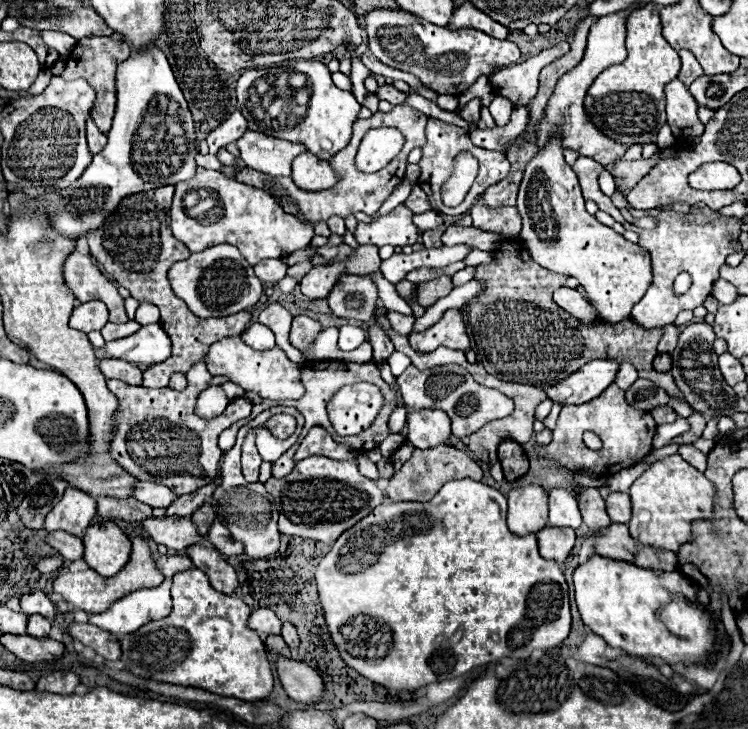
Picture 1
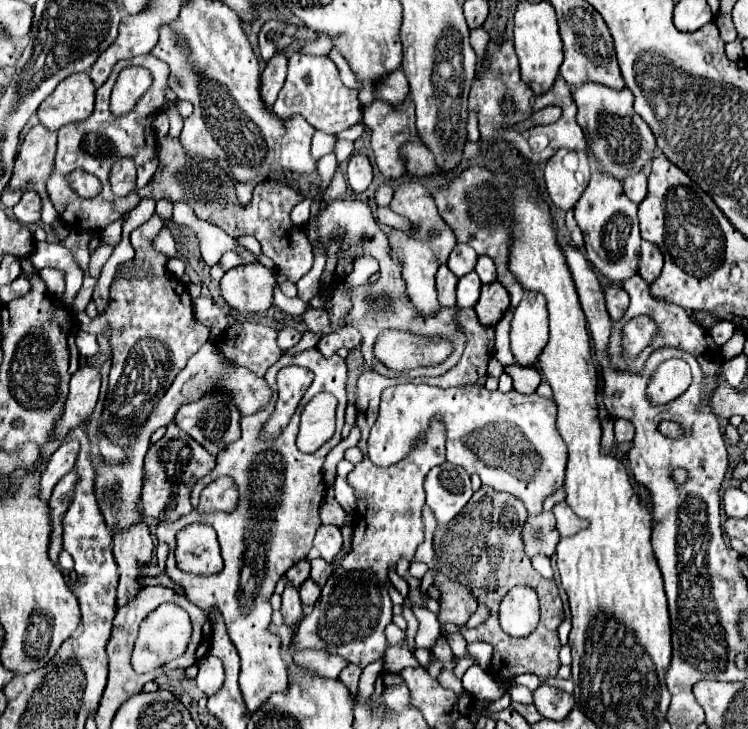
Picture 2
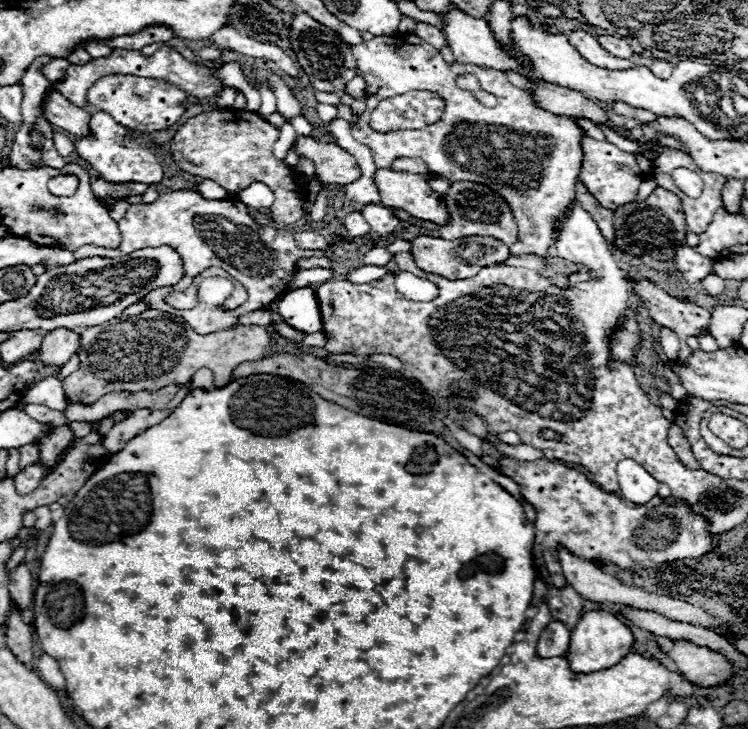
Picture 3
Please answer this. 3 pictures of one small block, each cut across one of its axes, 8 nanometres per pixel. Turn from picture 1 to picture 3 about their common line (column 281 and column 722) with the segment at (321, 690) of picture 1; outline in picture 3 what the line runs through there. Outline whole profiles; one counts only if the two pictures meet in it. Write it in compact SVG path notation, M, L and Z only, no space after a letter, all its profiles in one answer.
M672 640L672 648L668 650L668 656L676 662L678 670L694 684L698 686L716 686L716 684L722 684L726 682L730 676L732 676L732 664L718 652L710 650L710 648L704 648L704 646L698 646L694 642L688 642L688 640Z

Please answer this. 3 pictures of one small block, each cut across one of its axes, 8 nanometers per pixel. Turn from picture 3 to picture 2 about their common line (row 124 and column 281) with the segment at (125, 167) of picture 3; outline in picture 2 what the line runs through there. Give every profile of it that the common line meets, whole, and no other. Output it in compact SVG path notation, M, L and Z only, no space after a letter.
M292 54L288 60L288 76L286 84L280 90L280 96L274 104L274 114L280 120L288 120L296 114L308 120L314 130L322 130L326 134L338 134L346 128L362 124L362 106L358 102L358 90L346 88L340 80L336 64L328 56L304 56Z

